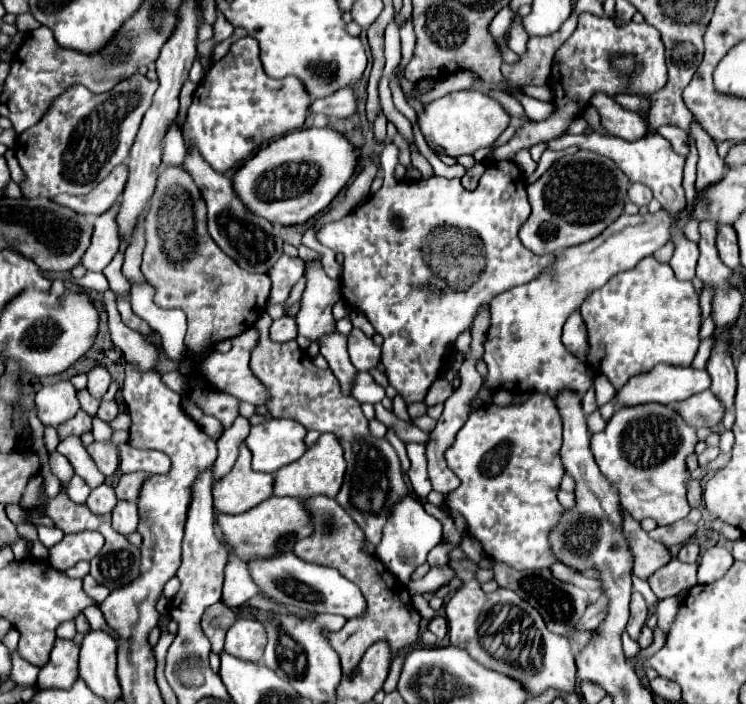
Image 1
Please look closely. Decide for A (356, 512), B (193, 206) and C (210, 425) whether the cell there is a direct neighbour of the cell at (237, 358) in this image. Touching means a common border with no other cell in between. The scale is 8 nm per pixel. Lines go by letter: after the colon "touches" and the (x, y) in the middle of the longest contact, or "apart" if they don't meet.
A: touches (251, 366)
B: touches (214, 385)
C: apart

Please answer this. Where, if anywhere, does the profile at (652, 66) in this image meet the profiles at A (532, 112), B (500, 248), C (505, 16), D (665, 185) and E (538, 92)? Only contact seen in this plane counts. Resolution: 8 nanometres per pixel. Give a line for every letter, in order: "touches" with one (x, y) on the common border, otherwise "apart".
A: touches (544, 119)
B: touches (501, 161)
C: apart
D: touches (555, 138)
E: touches (552, 92)

